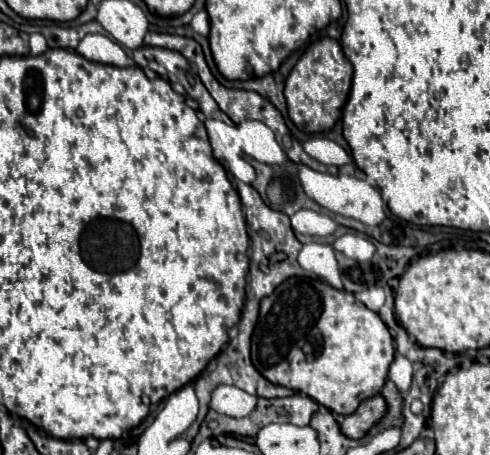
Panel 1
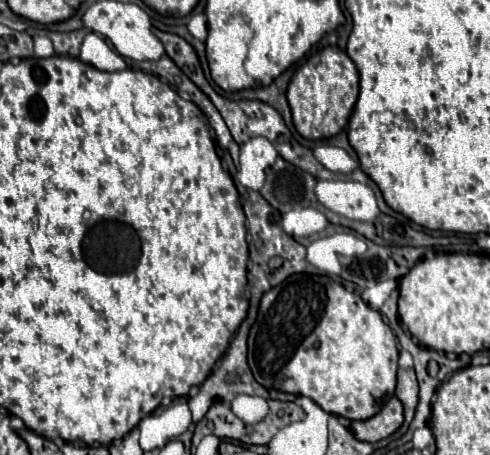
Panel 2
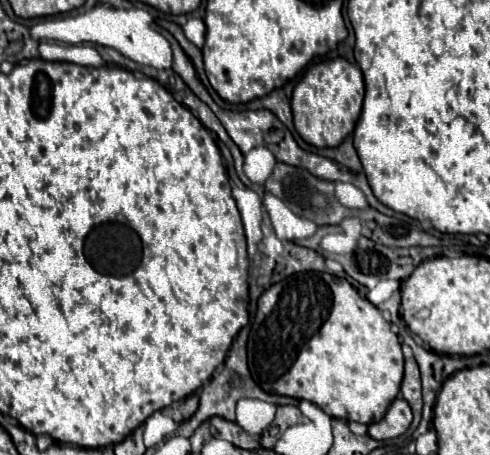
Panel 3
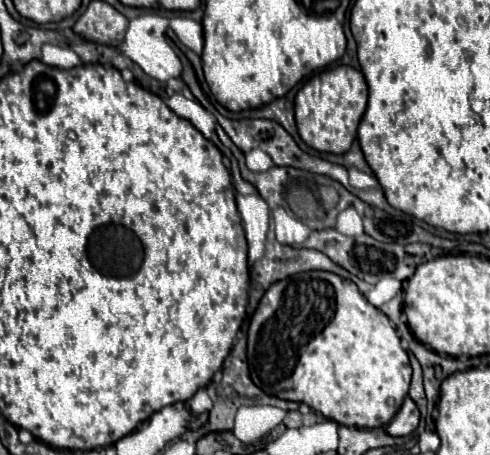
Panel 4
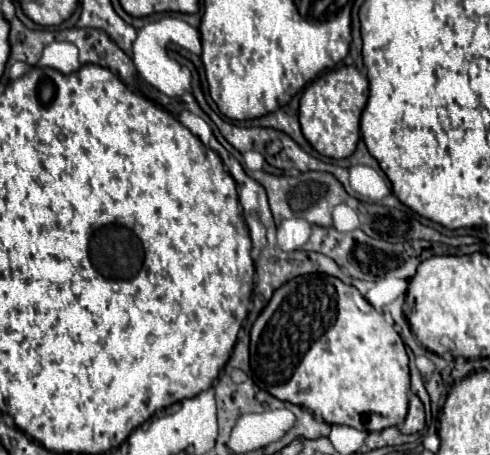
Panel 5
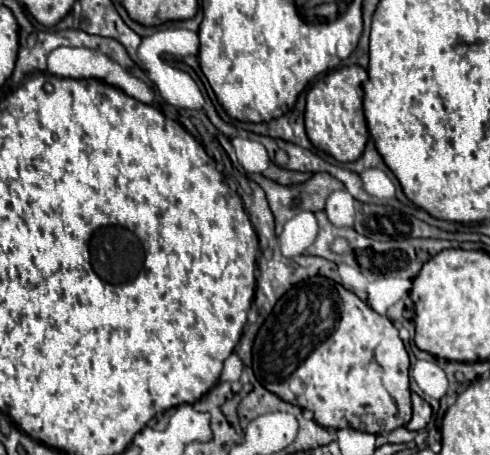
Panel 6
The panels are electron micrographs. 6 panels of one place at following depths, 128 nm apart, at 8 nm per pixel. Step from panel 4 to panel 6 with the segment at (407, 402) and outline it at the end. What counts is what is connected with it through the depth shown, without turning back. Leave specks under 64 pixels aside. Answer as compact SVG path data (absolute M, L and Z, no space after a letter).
M412 394L412 420L406 424L406 428L412 432L424 430L426 424L430 422L430 418L432 418L430 404L426 400L422 400L418 394Z

